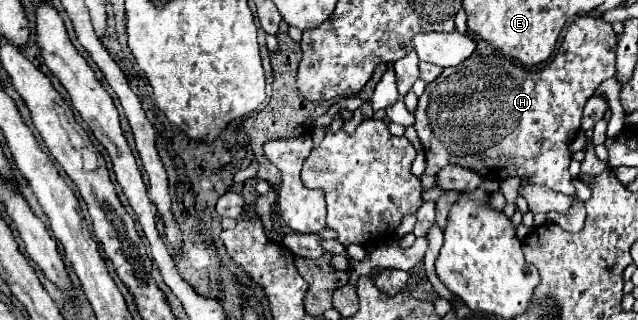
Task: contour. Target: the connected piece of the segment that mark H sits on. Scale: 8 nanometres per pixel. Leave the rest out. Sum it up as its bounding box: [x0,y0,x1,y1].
[415,16,617,194]

